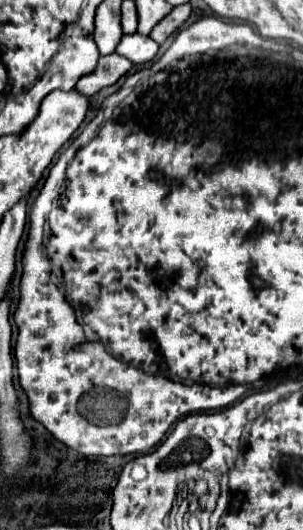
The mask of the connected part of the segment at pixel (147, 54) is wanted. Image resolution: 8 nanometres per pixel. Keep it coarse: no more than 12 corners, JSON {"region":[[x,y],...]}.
{"region":[[140,33],[124,35],[116,53],[140,65],[156,57],[158,43]]}

